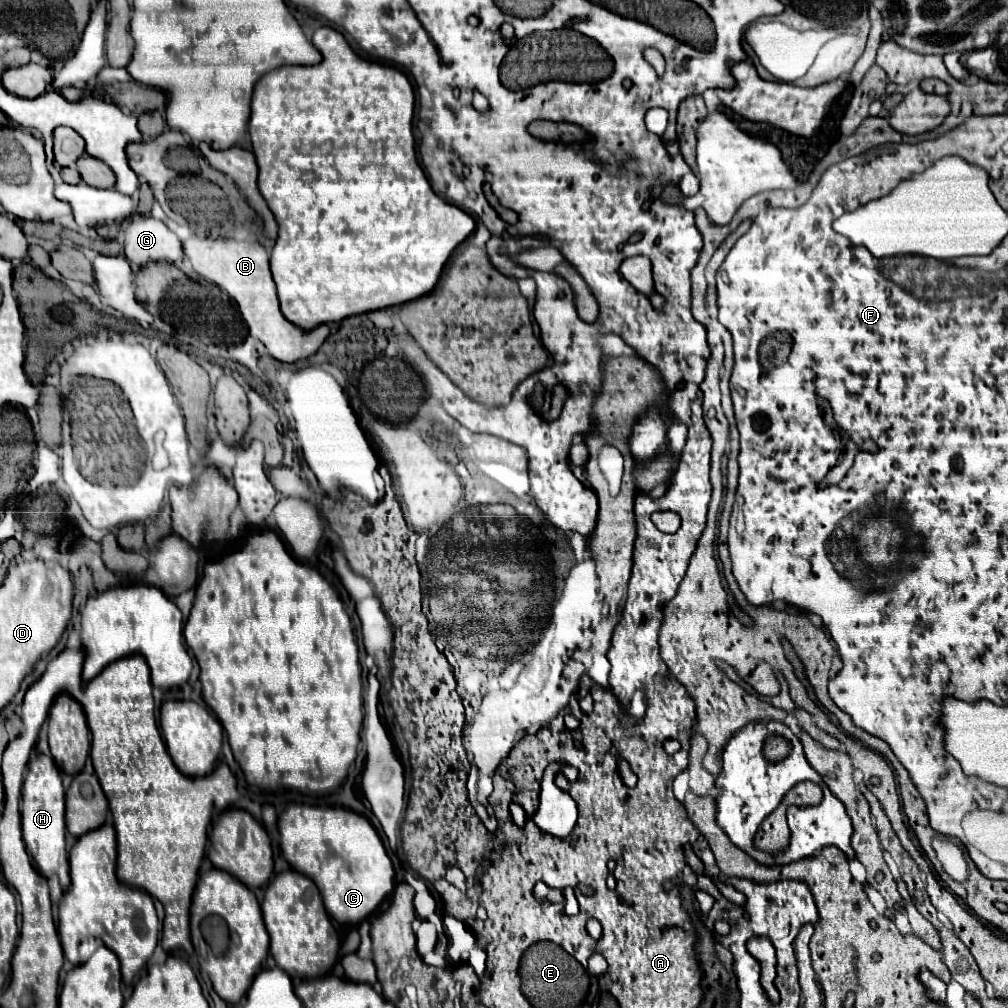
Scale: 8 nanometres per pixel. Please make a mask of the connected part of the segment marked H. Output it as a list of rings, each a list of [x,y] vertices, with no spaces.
[[[36,755],[28,765],[28,775],[22,785],[22,803],[20,803],[20,815],[22,815],[22,839],[26,843],[26,851],[32,857],[36,869],[50,879],[52,875],[58,875],[62,891],[70,887],[68,879],[68,853],[66,849],[66,825],[64,825],[64,787],[62,787],[62,775],[52,763],[52,757],[48,755]]]

